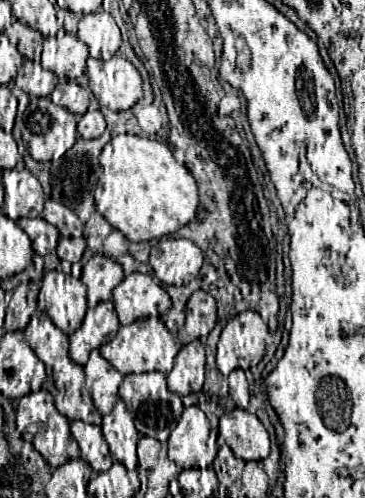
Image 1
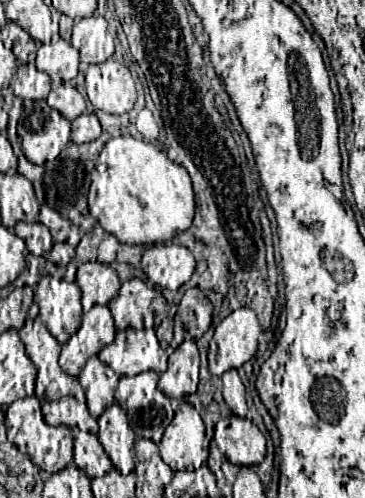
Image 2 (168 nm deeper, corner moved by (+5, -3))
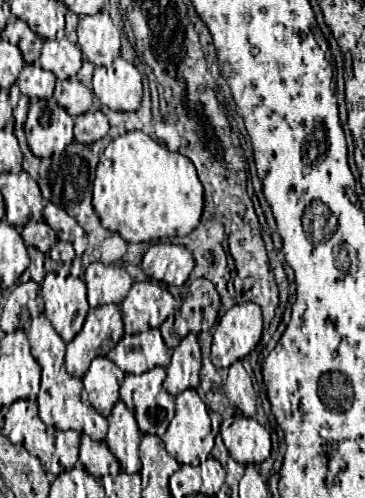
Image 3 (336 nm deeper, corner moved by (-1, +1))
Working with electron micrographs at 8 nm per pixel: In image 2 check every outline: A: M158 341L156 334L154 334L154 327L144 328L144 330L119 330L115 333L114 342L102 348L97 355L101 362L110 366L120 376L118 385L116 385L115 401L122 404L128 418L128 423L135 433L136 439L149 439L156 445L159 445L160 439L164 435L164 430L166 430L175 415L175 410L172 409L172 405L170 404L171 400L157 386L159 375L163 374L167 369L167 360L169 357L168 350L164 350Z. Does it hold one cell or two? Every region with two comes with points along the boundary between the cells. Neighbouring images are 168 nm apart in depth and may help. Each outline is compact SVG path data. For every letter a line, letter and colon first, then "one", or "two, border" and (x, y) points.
A: two, border (158, 375), (150, 369), (135, 375), (123, 375), (120, 377)

